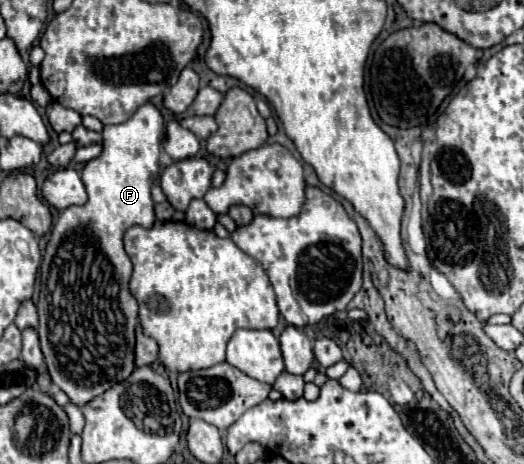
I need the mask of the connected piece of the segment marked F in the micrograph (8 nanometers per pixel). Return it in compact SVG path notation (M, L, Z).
M150 102L140 106L126 122L106 126L102 130L104 150L82 170L82 182L88 192L88 202L84 206L70 206L60 214L42 258L40 300L36 304L40 316L40 348L44 352L52 384L56 384L78 408L88 404L88 400L104 394L114 384L124 382L136 368L134 328L138 322L138 304L128 290L132 264L124 252L122 238L130 226L152 228L152 224L156 222L150 188L160 174L158 156L162 132L162 116Z

